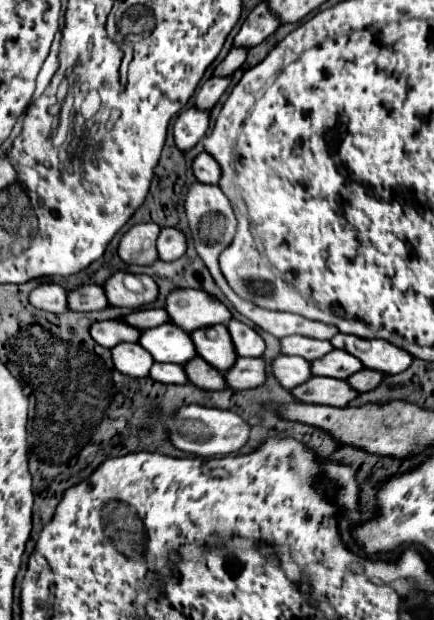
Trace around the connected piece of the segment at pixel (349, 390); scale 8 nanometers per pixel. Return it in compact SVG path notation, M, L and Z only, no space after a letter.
M313 376L305 384L293 388L297 400L305 404L327 404L327 406L347 406L351 400L359 396L359 392L347 382L337 378Z

